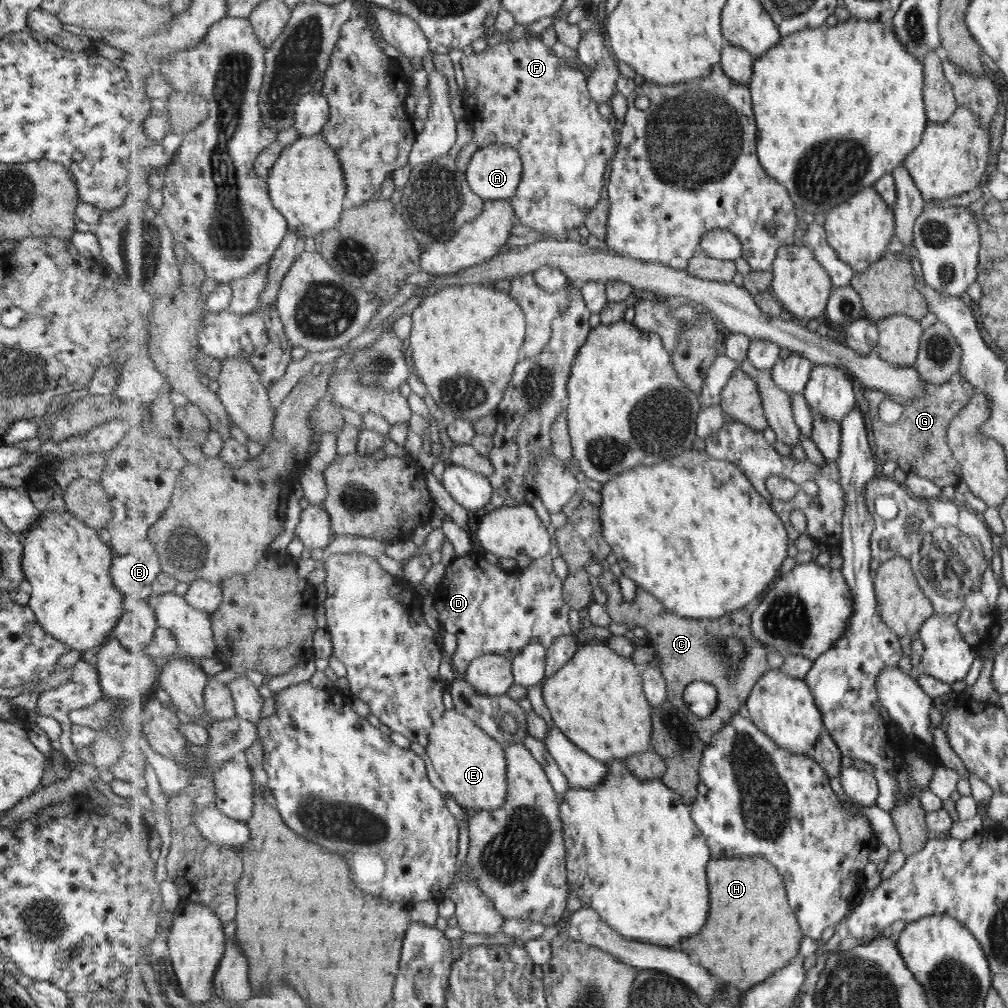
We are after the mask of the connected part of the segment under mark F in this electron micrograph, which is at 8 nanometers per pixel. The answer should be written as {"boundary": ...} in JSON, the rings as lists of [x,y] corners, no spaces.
{"boundary":[[[539,36],[523,38],[513,42],[507,41],[488,47],[488,49],[473,53],[472,55],[463,56],[460,60],[464,78],[466,80],[466,88],[461,93],[465,109],[464,119],[469,124],[471,129],[472,139],[476,142],[479,148],[485,148],[493,144],[507,145],[518,150],[524,164],[522,174],[522,183],[518,186],[518,191],[515,196],[510,199],[515,212],[518,214],[518,222],[536,231],[543,232],[549,236],[549,239],[557,239],[567,241],[567,230],[579,228],[581,224],[585,224],[586,218],[590,215],[591,210],[595,208],[595,204],[601,200],[601,192],[605,186],[605,176],[607,176],[607,168],[611,164],[618,152],[618,131],[615,129],[612,118],[604,118],[603,114],[597,110],[598,102],[591,96],[588,88],[589,76],[585,76],[583,72],[579,72],[572,62],[563,57],[556,56],[552,50],[549,50]]]}

